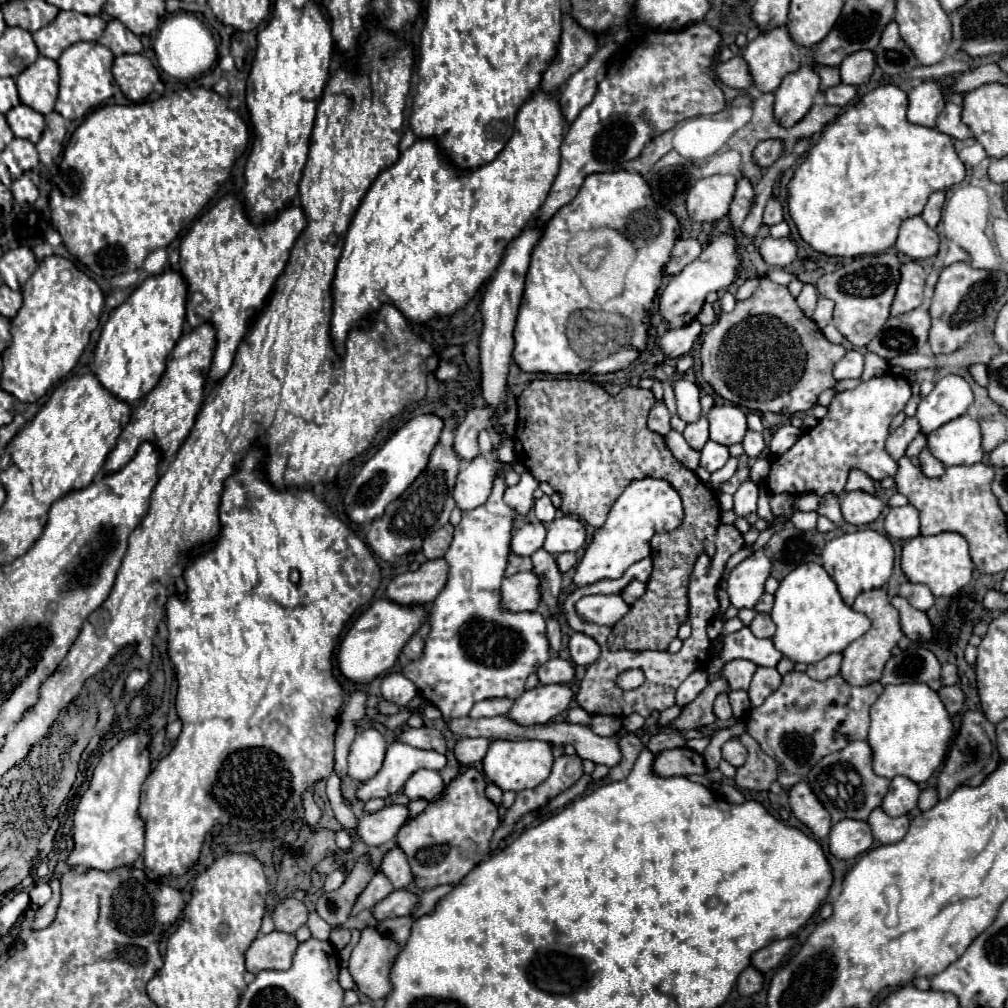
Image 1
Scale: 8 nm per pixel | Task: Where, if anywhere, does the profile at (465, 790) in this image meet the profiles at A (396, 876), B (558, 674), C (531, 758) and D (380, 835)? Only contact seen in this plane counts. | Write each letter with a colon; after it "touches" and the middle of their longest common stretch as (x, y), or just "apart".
A: touches (407, 861)
B: apart
C: touches (484, 774)
D: touches (399, 829)

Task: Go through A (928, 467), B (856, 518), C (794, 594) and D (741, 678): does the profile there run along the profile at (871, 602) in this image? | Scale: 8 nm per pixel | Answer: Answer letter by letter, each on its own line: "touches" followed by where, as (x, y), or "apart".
A: apart
B: apart
C: touches (862, 634)
D: apart

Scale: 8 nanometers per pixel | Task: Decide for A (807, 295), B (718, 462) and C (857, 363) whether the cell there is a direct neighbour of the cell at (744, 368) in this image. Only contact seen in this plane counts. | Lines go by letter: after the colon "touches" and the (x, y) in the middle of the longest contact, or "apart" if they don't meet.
A: touches (801, 309)
B: apart
C: touches (835, 365)

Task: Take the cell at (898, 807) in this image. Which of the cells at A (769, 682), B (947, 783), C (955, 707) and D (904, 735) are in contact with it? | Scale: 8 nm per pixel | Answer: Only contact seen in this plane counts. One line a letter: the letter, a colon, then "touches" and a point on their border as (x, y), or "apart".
A: apart
B: apart
C: apart
D: touches (907, 778)

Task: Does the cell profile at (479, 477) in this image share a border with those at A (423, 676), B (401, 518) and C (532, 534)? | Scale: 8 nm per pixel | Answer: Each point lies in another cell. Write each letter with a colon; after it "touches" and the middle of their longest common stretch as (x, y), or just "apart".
A: touches (491, 487)
B: touches (454, 486)
C: apart

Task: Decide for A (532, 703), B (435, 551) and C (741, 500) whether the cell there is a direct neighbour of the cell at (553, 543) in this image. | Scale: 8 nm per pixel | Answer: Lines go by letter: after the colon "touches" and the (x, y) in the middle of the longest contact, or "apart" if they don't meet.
A: apart
B: apart
C: apart

